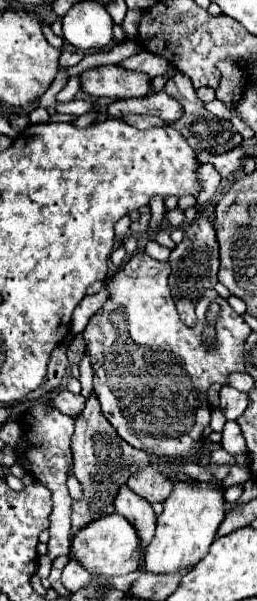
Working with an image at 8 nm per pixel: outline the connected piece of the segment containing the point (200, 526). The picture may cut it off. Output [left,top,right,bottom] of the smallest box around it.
[145,480,225,574]

